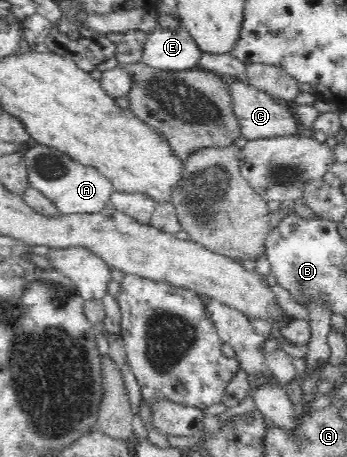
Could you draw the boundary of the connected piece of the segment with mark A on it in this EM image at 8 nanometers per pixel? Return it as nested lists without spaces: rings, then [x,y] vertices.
[[[36,145],[25,152],[28,184],[43,191],[60,214],[91,214],[109,206],[113,183],[96,168],[75,162],[56,148]]]

